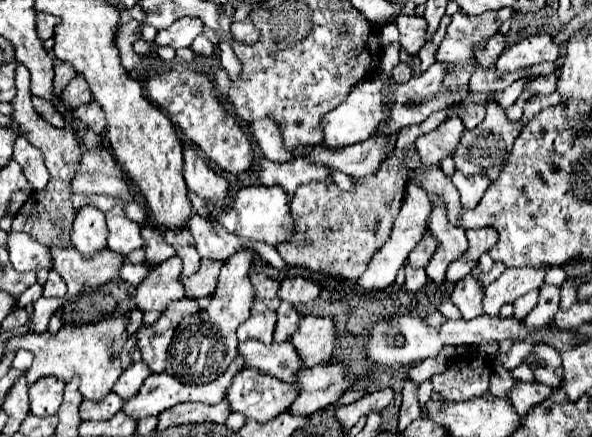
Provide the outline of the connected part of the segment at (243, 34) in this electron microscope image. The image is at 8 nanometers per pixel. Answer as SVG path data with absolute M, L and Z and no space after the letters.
M246 18L244 22L234 22L234 24L232 24L232 36L234 36L234 40L238 40L238 42L254 44L254 42L258 40L258 30L252 26L250 18Z

